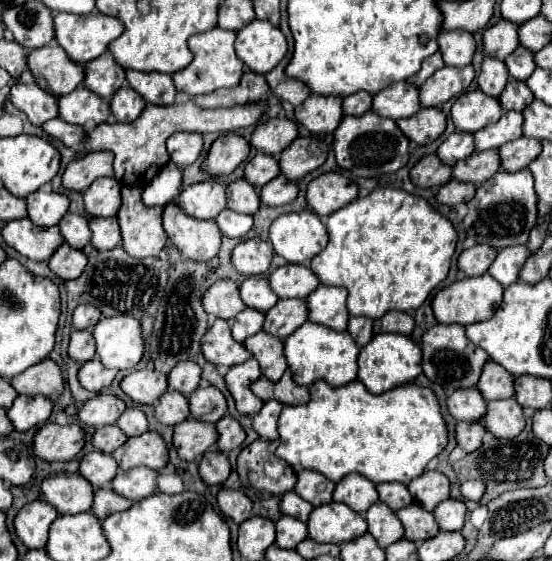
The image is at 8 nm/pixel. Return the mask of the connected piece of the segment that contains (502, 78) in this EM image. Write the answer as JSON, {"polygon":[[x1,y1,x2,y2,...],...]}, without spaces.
{"polygon":[[485,57,483,67,481,67,481,75,479,75,479,89,485,91,487,95,499,97,501,91,505,89,509,79,509,71,507,65,495,57]]}

